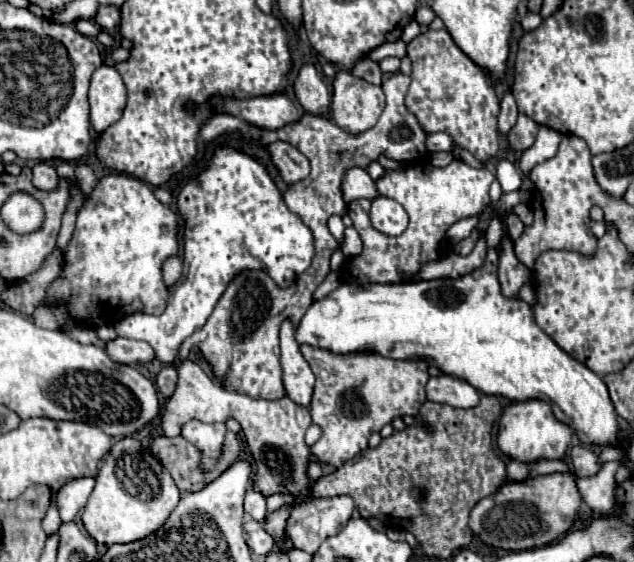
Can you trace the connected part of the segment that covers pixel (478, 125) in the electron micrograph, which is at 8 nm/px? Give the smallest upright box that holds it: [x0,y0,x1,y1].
[406,30,498,162]

